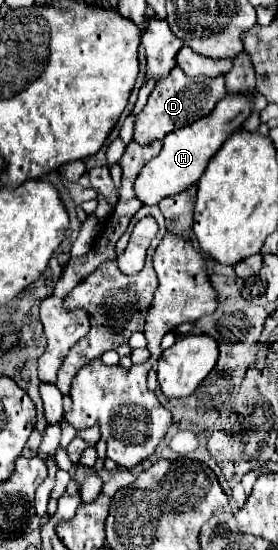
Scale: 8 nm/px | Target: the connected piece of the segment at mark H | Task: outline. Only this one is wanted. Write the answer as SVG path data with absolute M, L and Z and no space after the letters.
M226 94L218 106L214 108L212 114L206 118L200 118L198 122L174 130L164 136L162 140L162 150L140 170L136 182L134 182L134 194L144 206L156 206L162 198L180 194L194 186L200 176L206 170L208 160L220 150L220 146L236 132L242 128L244 120L250 116L254 106L254 100L242 96L242 94Z

